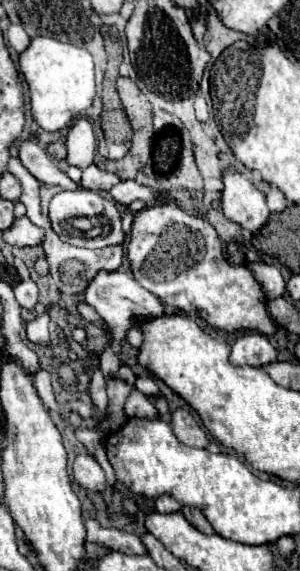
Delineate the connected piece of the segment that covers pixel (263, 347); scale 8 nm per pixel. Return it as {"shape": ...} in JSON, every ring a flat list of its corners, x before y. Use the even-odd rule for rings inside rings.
{"shape":[[246,332,236,338,236,342,230,348,230,358,236,366,262,366,276,360,276,350,268,342,266,336,258,332]]}

